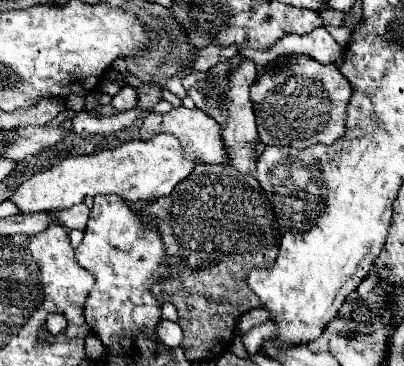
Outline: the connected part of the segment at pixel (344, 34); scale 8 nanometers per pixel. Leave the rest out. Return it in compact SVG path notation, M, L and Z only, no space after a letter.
M326 26L326 29L329 30L329 34L331 34L331 36L345 48L345 44L349 42L349 28L345 28L345 26Z

